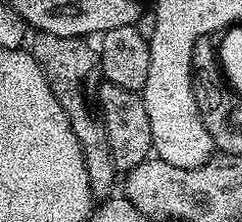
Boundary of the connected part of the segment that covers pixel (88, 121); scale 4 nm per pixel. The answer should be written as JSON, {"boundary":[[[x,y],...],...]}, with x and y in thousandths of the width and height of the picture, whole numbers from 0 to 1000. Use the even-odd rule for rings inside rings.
{"boundary":[[[190,144],[145,171],[145,261],[207,369],[207,405],[223,405],[223,441],[240,441],[240,477],[256,477],[256,495],[273,495],[273,532],[289,532],[289,586],[306,586],[306,622],[322,622],[384,887],[442,887],[475,851],[463,847],[475,829],[483,842],[488,761],[471,748],[471,694],[455,694],[430,532],[405,482],[405,401],[421,347],[401,221],[384,203],[376,216],[360,176],[322,162],[227,162]]]}

